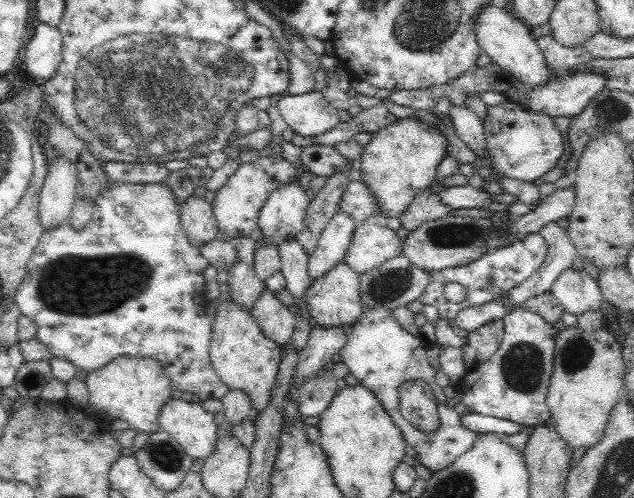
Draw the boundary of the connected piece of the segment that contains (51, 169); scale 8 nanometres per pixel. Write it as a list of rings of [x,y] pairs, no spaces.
[[[57,157],[49,158],[48,172],[39,190],[37,208],[43,232],[67,223],[75,197],[76,169]]]

